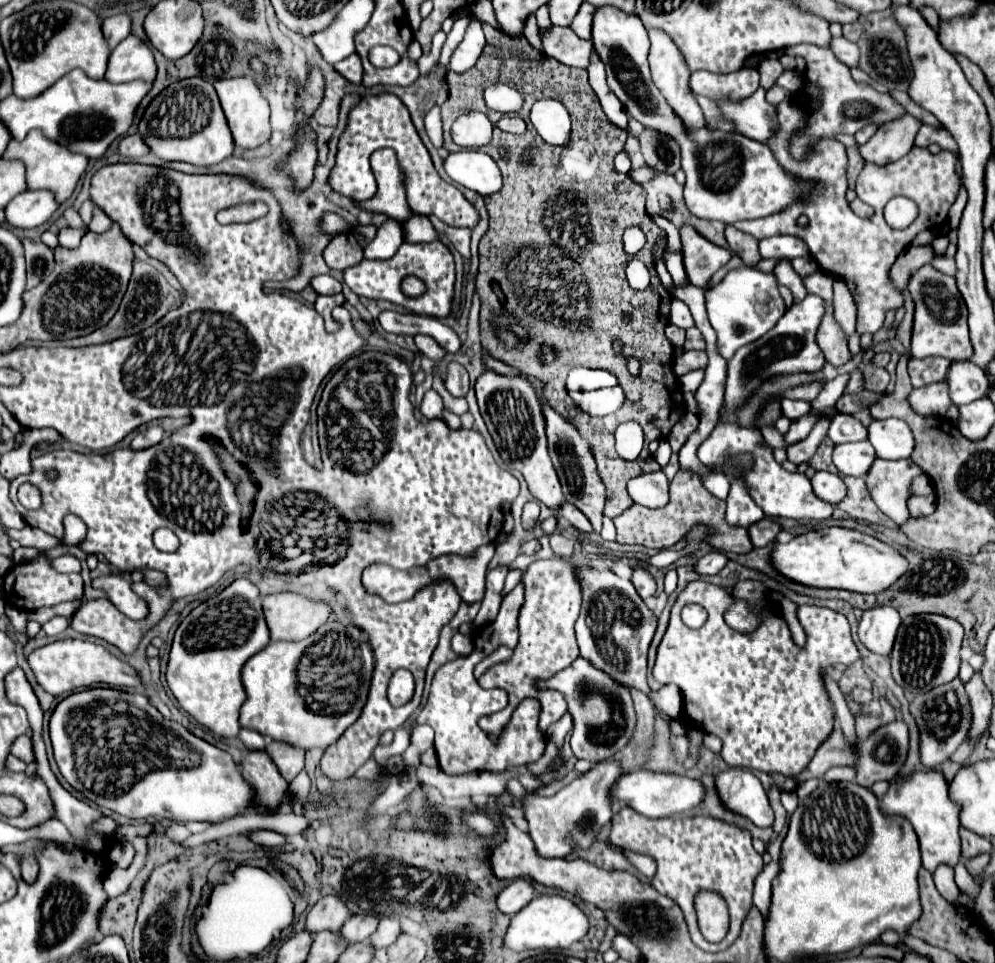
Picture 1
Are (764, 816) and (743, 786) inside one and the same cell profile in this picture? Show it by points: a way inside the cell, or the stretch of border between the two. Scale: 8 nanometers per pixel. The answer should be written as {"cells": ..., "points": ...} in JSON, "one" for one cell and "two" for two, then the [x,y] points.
{"cells":"one","points":[[749,804]]}

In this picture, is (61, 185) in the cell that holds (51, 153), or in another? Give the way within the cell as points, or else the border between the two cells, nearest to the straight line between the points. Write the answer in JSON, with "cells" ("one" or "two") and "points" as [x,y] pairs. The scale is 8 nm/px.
{"cells":"one","points":[[55,169]]}

